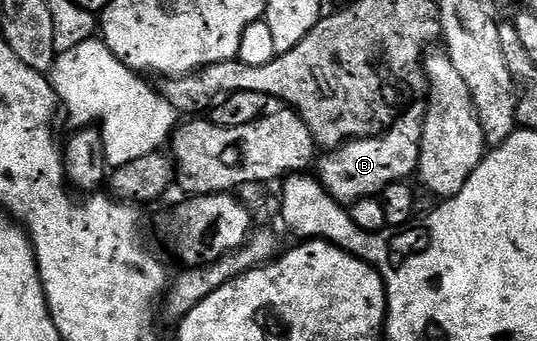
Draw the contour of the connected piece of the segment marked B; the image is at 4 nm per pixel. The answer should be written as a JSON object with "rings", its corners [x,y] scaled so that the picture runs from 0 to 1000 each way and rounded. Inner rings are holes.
{"rings":[[[762,305],[747,328],[726,375],[717,378],[713,390],[706,390],[702,402],[672,402],[667,413],[648,413],[631,437],[605,446],[594,463],[596,507],[592,504],[592,528],[620,584],[635,595],[654,595],[676,578],[702,575],[715,563],[721,543],[730,543],[736,531],[760,531],[765,522],[765,507],[769,516],[780,499],[782,422],[786,419],[793,320],[788,305],[765,308]]]}

